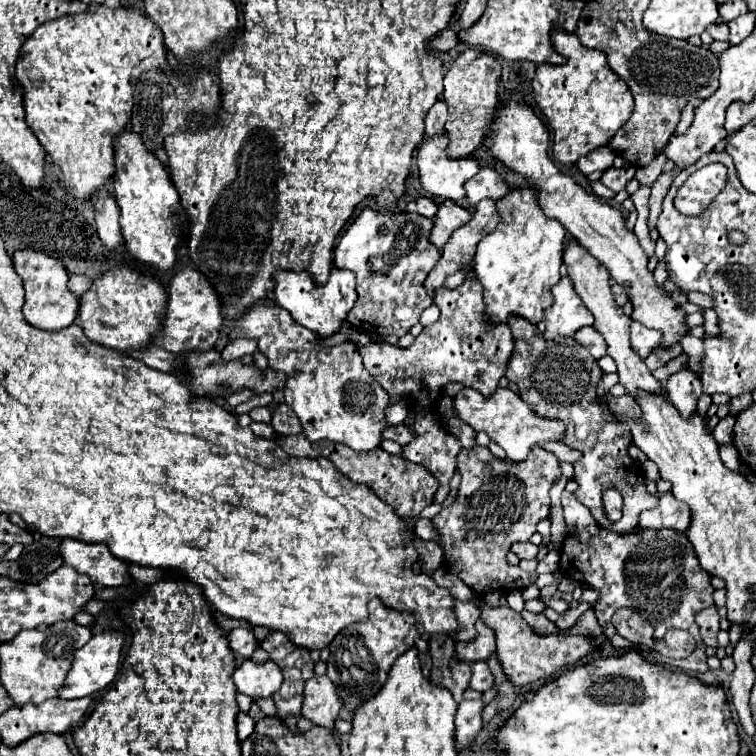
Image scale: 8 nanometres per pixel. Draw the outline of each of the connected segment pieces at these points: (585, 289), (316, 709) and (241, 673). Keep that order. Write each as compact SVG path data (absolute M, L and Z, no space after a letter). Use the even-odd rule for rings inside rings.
M574 240L566 242L564 264L568 266L568 276L574 282L574 290L578 292L578 296L582 298L582 302L586 304L586 308L592 312L592 316L596 320L594 328L604 336L604 340L608 344L608 356L614 358L616 366L618 366L620 384L626 388L626 392L630 396L634 396L638 388L646 390L646 392L660 392L662 390L660 382L652 376L652 372L644 364L644 358L640 358L630 346L630 318L624 316L622 308L616 304L616 300L610 292L610 274L608 274L608 270L604 270L604 264L600 264L596 258L592 258L592 254L588 254L588 250L584 250L584 246L580 246Z
M314 676L306 682L302 716L312 720L316 726L324 726L332 730L337 744L340 744L341 736L334 730L334 722L342 708L344 702L338 696L338 688L334 686L334 682L330 682L328 676Z
M244 660L232 674L232 680L238 688L238 692L248 694L252 698L256 696L272 696L284 682L282 670L272 662L252 662Z

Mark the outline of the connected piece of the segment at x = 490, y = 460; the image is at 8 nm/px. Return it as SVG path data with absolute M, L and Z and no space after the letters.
M474 446L472 450L462 450L458 454L458 472L462 476L456 502L450 508L442 508L438 516L432 518L434 528L440 532L438 544L444 548L444 568L458 576L464 584L468 584L474 592L484 594L488 590L522 590L534 584L536 574L522 574L518 566L510 566L506 562L506 552L510 552L510 544L516 540L530 540L536 532L540 520L550 514L550 488L562 476L558 458L542 448L532 448L532 454L524 462L498 460L492 456L488 448Z

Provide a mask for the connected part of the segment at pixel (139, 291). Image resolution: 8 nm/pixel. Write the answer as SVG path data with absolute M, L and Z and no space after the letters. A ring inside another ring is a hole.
M118 266L110 272L106 272L102 278L94 280L90 290L80 298L80 324L84 328L84 334L106 348L128 352L128 350L144 350L148 346L154 346L154 336L162 332L162 322L168 308L168 294L158 278L144 276L128 266Z

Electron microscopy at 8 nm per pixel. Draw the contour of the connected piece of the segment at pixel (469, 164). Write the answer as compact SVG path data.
M442 132L438 136L428 136L422 142L422 150L418 148L418 168L420 182L426 192L438 198L448 198L454 202L464 200L464 182L478 172L478 162L474 158L450 160L446 154L448 134Z

